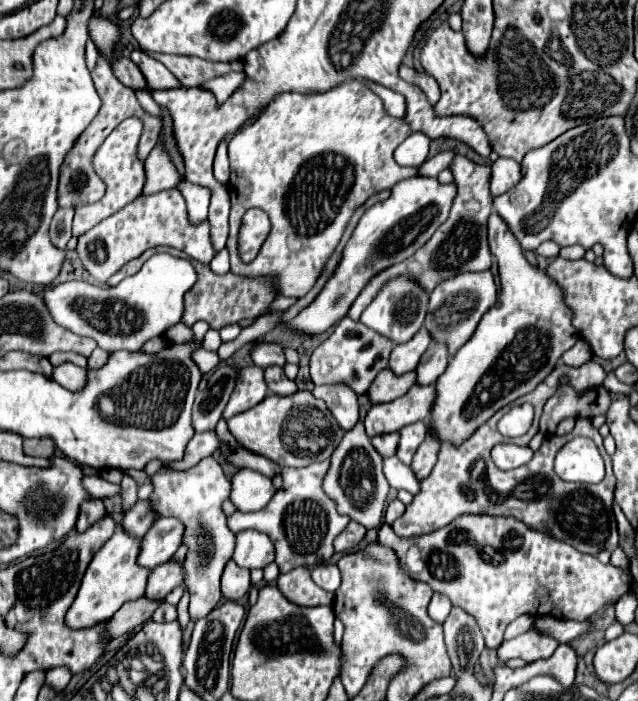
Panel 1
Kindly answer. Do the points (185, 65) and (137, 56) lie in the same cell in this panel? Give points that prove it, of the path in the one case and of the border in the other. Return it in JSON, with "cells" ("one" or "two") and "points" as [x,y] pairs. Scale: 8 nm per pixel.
{"cells":"two","points":[[143,49],[146,54],[155,58],[158,62],[162,62],[170,72],[179,77],[181,87]]}

